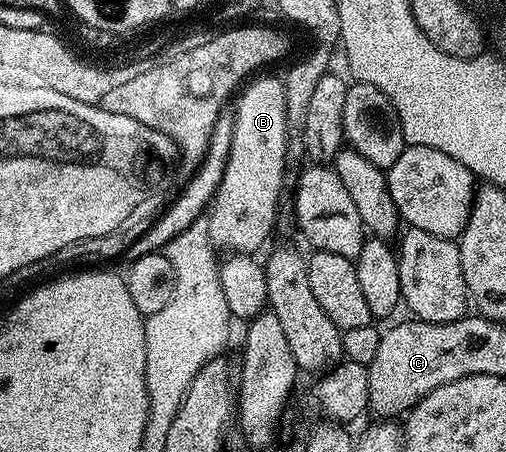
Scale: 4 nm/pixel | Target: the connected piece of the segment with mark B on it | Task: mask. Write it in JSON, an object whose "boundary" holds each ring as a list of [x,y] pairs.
{"boundary":[[[279,78],[255,79],[239,92],[240,100],[239,95],[235,100],[236,124],[229,159],[206,215],[210,241],[220,253],[256,253],[276,223],[276,205],[284,179],[284,153],[290,130],[288,110],[284,84]]]}

